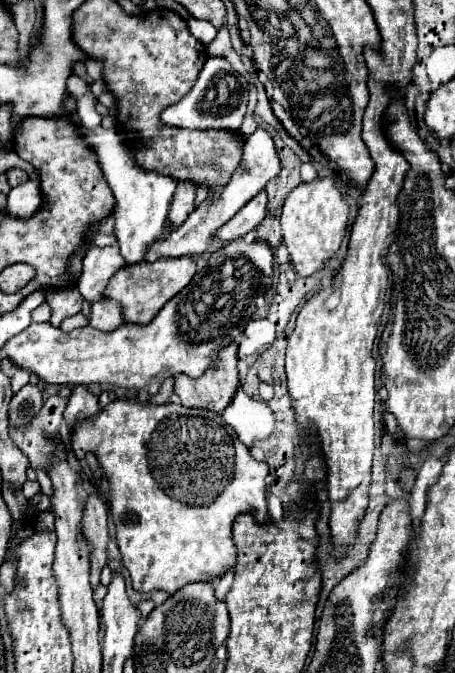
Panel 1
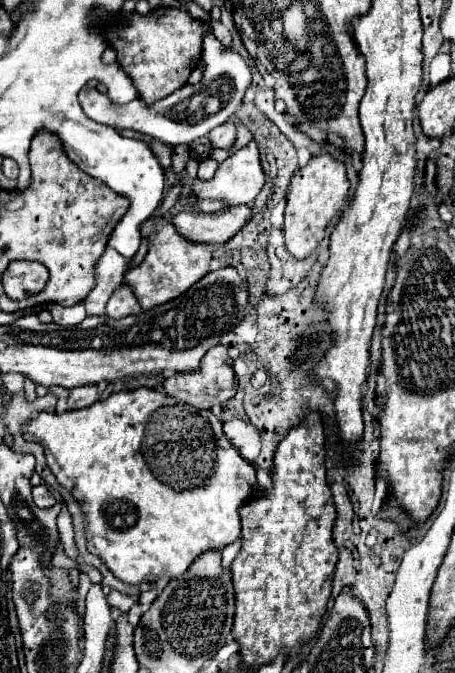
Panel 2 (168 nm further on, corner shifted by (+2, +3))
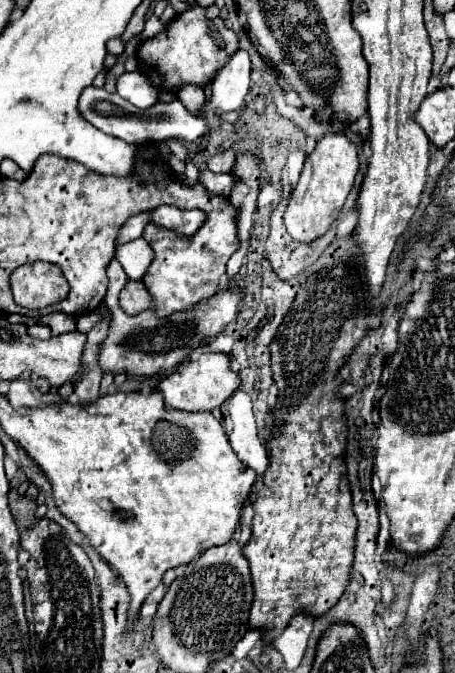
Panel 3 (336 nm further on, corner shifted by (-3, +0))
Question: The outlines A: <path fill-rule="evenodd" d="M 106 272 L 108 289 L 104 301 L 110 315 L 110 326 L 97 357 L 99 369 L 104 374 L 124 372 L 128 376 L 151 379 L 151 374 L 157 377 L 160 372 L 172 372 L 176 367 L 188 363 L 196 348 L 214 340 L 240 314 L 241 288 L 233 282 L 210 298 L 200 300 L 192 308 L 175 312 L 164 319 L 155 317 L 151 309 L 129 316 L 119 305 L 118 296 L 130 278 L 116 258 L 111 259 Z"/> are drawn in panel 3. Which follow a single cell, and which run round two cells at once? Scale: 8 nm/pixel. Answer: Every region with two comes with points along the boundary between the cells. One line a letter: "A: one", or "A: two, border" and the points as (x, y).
A: one

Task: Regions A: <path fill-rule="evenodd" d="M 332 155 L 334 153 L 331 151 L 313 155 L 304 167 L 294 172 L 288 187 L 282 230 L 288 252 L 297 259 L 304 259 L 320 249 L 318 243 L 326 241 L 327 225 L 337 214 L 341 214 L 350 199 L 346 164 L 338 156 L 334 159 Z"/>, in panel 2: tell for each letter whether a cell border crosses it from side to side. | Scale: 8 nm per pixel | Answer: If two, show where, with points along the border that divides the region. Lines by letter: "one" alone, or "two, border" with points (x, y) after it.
A: one

